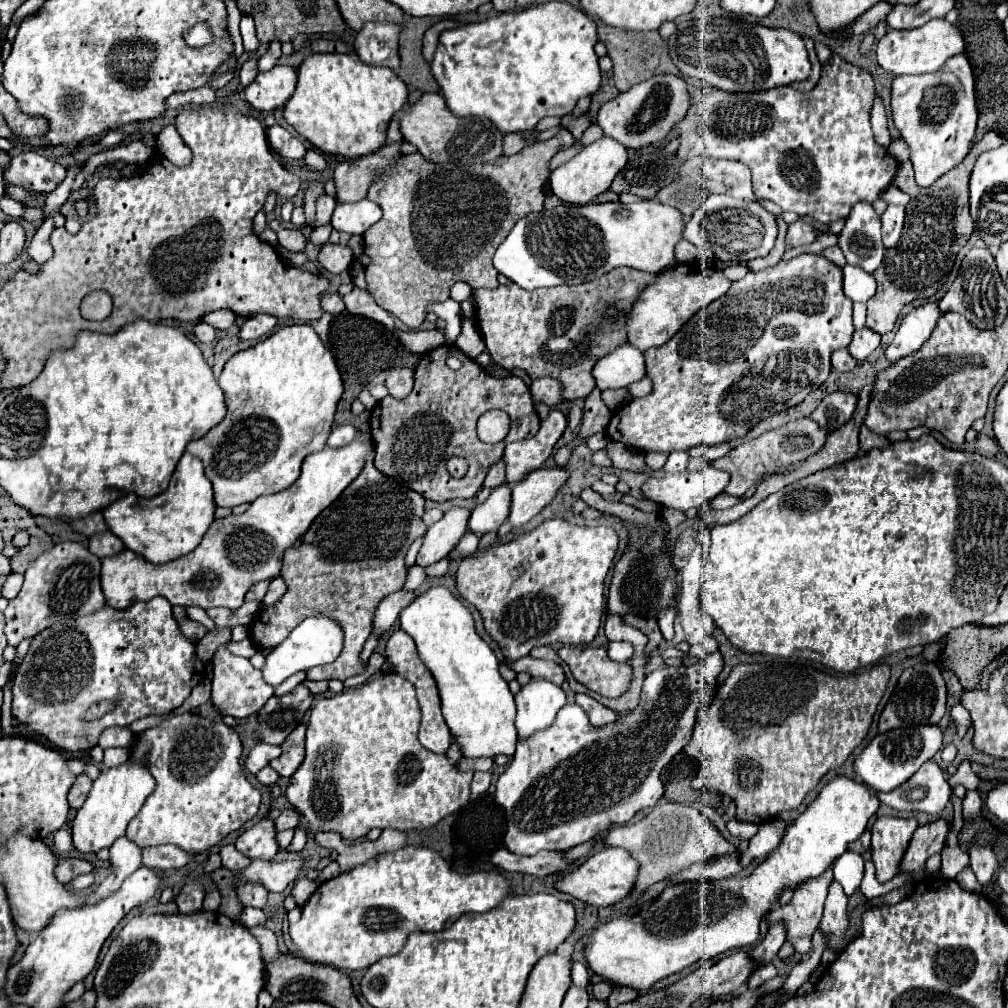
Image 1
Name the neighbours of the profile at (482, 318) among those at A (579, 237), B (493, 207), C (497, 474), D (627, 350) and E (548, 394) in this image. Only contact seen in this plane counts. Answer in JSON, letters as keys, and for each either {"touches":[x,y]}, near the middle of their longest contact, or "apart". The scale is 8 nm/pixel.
{"A":{"touches":[584,282]},"B":{"touches":[487,288]},"C":"apart","D":{"touches":[601,358]},"E":{"touches":[553,378]}}

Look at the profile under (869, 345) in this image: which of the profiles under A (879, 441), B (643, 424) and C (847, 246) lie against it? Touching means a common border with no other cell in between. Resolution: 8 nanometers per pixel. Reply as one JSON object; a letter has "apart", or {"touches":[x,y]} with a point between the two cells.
{"A":"apart","B":{"touches":[850,338]},"C":"apart"}

